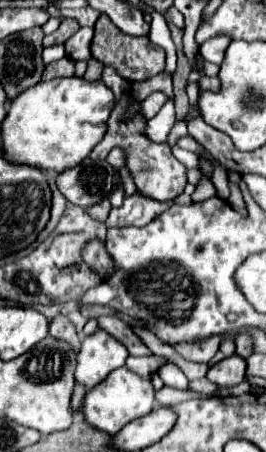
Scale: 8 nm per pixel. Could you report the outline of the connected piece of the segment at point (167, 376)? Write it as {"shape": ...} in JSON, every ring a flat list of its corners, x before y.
{"shape":[[166,364,166,368,160,368,160,378,164,380,166,386,172,386,172,388,188,388,188,378,182,374,182,370,174,364]]}

